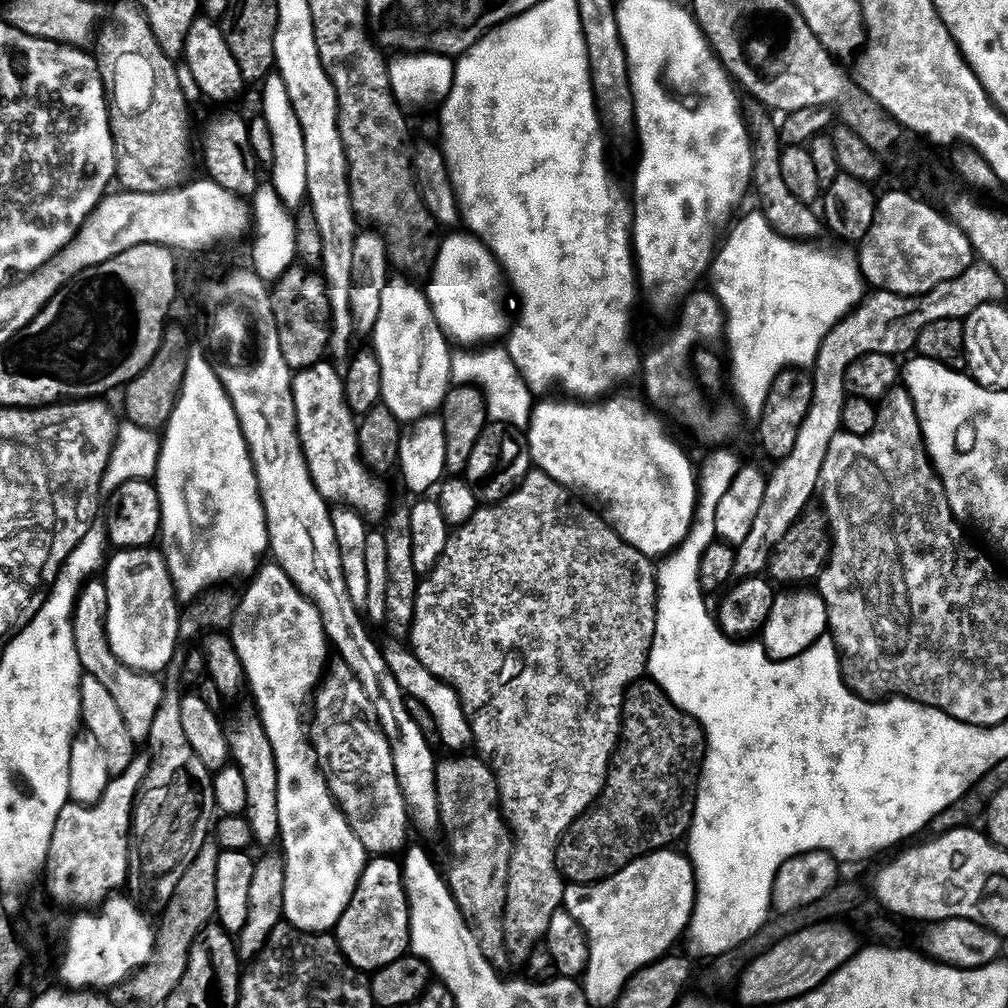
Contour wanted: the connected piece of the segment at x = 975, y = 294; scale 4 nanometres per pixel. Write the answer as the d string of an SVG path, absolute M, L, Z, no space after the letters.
M974 266L966 274L954 278L925 296L899 296L897 292L879 291L873 296L871 293L860 307L855 308L838 326L834 326L834 330L820 347L818 376L820 380L828 383L828 388L832 388L832 376L836 376L836 372L840 372L840 368L844 368L844 364L848 364L852 356L861 361L869 356L903 357L902 354L913 351L908 340L912 340L912 332L916 332L916 328L927 333L932 325L943 320L967 321L980 307L1001 303L1005 299L1003 296L1006 285L992 268Z

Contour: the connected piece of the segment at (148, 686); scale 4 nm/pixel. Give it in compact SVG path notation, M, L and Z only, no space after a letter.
M93 578L80 590L76 599L74 636L80 655L80 666L85 673L96 676L114 694L130 734L138 742L144 742L152 735L154 718L158 715L158 706L162 706L164 684L155 675L147 672L135 672L116 657L108 641L108 586L103 579Z

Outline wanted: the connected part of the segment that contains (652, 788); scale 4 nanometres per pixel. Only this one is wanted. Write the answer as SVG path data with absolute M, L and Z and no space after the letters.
M637 683L626 701L626 712L631 717L631 727L633 724L636 729L632 732L632 740L623 741L622 755L615 761L610 777L608 804L601 803L585 812L560 843L558 863L565 881L573 884L596 884L618 874L623 868L630 866L630 862L646 854L679 845L676 843L680 839L681 843L691 833L692 820L696 817L698 789L702 784L708 737L700 727L700 722L689 712L682 711L659 684L644 683Z

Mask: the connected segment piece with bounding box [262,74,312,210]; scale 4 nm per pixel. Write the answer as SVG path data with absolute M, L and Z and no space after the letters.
M273 74L265 79L262 87L265 98L263 117L269 124L269 133L273 139L272 186L290 210L297 210L296 208L305 202L312 186L309 178L308 144L305 132L296 119L293 101L282 77Z

